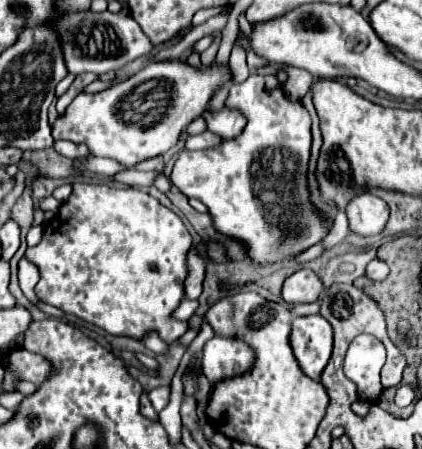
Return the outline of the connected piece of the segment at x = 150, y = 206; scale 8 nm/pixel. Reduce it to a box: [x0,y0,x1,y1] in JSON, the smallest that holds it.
[26,183,192,344]

